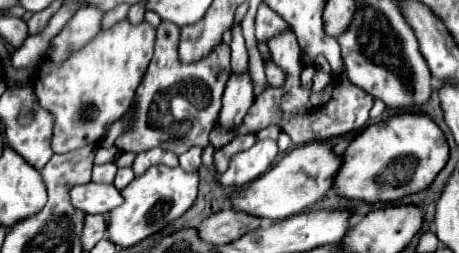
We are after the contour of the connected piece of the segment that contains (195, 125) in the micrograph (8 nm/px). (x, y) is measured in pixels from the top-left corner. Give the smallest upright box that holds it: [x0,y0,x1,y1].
[115,21,231,155]

